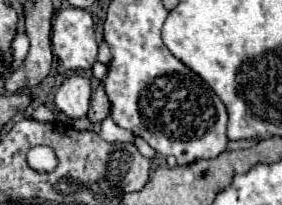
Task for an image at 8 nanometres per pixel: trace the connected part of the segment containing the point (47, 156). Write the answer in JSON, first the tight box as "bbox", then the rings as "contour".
{"bbox":[28,147,58,173],"contour":[[[32,147],[28,151],[28,165],[36,171],[48,173],[58,165],[58,161],[56,161],[56,155],[50,147]]]}

